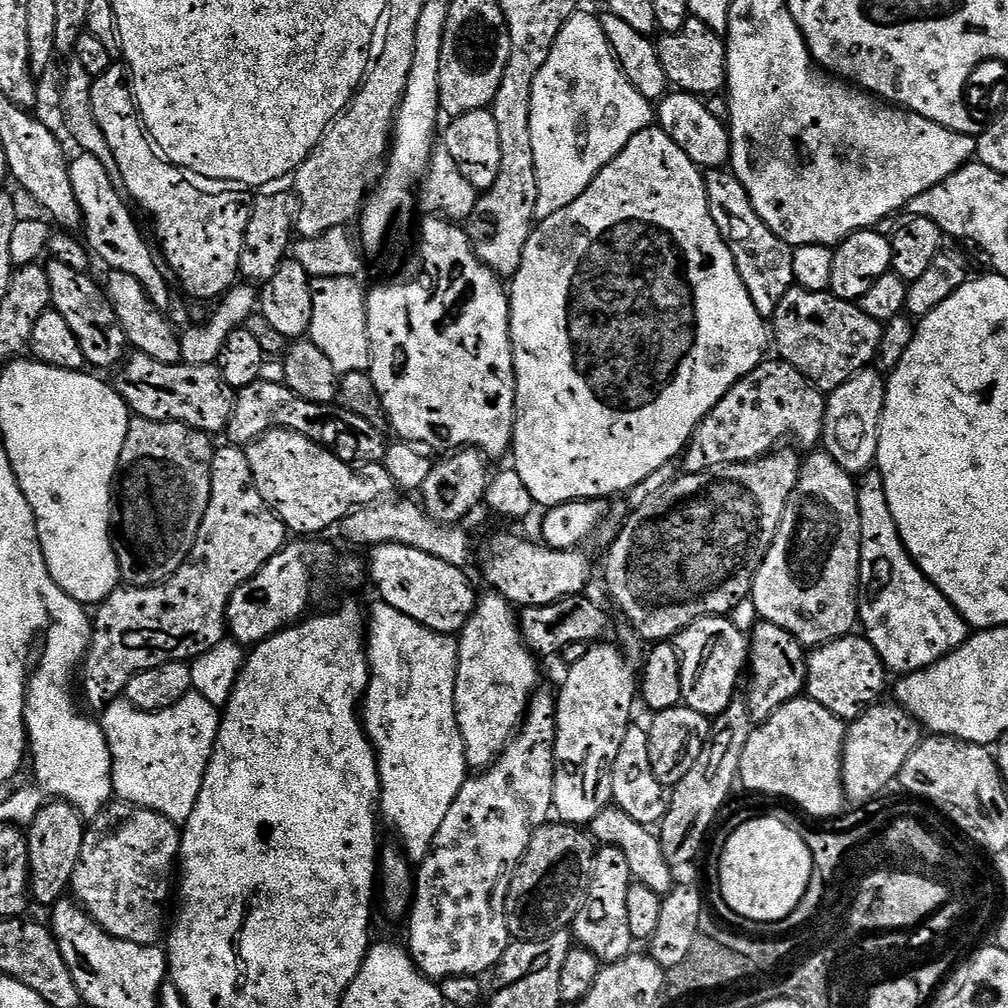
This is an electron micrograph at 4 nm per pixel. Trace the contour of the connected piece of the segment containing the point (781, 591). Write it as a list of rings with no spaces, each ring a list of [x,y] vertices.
[[[816,450],[809,456],[812,457],[809,460],[807,457],[800,469],[798,486],[792,492],[792,497],[786,502],[786,510],[782,514],[778,534],[766,554],[763,566],[760,567],[754,578],[750,599],[754,602],[763,623],[782,626],[782,630],[794,634],[799,644],[804,645],[805,649],[811,650],[820,647],[821,644],[829,644],[831,640],[840,640],[857,627],[860,615],[860,531],[858,530],[858,498],[856,497],[857,481],[854,479],[853,473],[842,470],[840,463],[829,452]]]

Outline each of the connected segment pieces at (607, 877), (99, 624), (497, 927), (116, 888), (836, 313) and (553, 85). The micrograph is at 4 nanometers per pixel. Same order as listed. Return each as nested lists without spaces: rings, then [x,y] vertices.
[[[597,847],[588,897],[584,909],[576,915],[570,931],[579,947],[590,950],[590,954],[597,956],[604,964],[625,960],[633,951],[634,941],[630,934],[630,921],[626,911],[626,894],[630,894],[632,883],[634,877],[626,854],[620,848]]]
[[[240,446],[223,447],[217,447],[212,454],[210,502],[206,506],[202,526],[198,526],[198,538],[184,565],[169,580],[151,588],[131,586],[115,588],[105,598],[103,604],[95,609],[92,620],[92,641],[88,647],[88,655],[84,657],[78,673],[78,688],[82,693],[83,703],[85,705],[88,703],[89,709],[107,708],[110,701],[117,699],[123,693],[130,678],[142,670],[150,670],[171,660],[191,662],[196,657],[206,654],[206,650],[214,650],[218,642],[226,639],[228,603],[234,590],[238,590],[242,582],[254,578],[254,574],[258,574],[258,570],[262,570],[262,566],[266,566],[266,562],[270,562],[270,558],[274,558],[274,554],[278,554],[289,539],[288,529],[272,513],[262,494],[258,494],[258,486],[250,470],[247,451]]]
[[[537,687],[533,692],[528,711],[503,755],[488,769],[465,780],[438,834],[434,834],[432,849],[415,869],[414,895],[406,916],[406,947],[421,974],[433,982],[454,976],[483,977],[483,972],[491,973],[495,969],[508,949],[510,937],[504,911],[512,875],[518,870],[534,834],[549,823],[554,812],[557,693],[544,687]]]
[[[123,802],[109,803],[108,807],[87,825],[84,833],[84,841],[82,842],[82,854],[78,858],[78,866],[74,866],[74,878],[70,885],[71,895],[74,897],[76,903],[87,912],[88,917],[94,922],[98,922],[98,926],[102,926],[102,930],[106,930],[114,938],[122,938],[126,942],[134,942],[135,944],[147,944],[149,946],[159,945],[166,932],[164,915],[168,912],[168,895],[170,895],[171,892],[173,895],[174,892],[174,869],[177,867],[178,857],[180,855],[181,835],[181,829],[177,824],[170,818],[166,818],[154,810],[138,808],[134,804],[125,804]]]
[[[794,286],[770,318],[770,336],[779,359],[797,368],[811,384],[827,394],[869,367],[880,352],[884,324],[870,318],[859,303],[843,300],[832,291],[815,292]]]
[[[587,10],[576,12],[566,26],[562,26],[550,50],[550,58],[546,58],[546,66],[538,70],[538,78],[534,78],[534,94],[530,98],[530,138],[534,141],[534,166],[538,174],[537,221],[550,218],[550,214],[558,214],[558,210],[570,206],[570,202],[594,182],[596,175],[622,154],[626,142],[630,142],[634,134],[653,127],[653,124],[653,101],[642,98],[642,94],[630,86],[599,19]]]

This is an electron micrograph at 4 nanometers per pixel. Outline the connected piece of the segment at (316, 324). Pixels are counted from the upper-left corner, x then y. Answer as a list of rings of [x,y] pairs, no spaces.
[[[353,276],[348,277],[320,277],[313,279],[312,282],[312,295],[314,298],[313,309],[314,312],[311,314],[311,326],[309,328],[309,339],[313,344],[318,346],[325,354],[326,358],[330,359],[330,362],[333,363],[334,370],[337,375],[341,376],[346,373],[358,373],[358,372],[368,372],[371,369],[372,359],[370,358],[370,346],[368,338],[368,328],[366,326],[366,310],[365,302],[367,300],[365,289],[362,290],[361,286],[357,283],[358,280]]]

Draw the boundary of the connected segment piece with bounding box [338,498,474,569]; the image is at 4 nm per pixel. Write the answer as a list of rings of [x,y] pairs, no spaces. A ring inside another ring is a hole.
[[[385,498],[375,500],[372,504],[363,504],[360,508],[353,508],[352,512],[345,516],[338,525],[341,532],[352,544],[357,544],[363,550],[377,548],[380,544],[405,544],[411,548],[422,550],[434,558],[442,558],[442,562],[450,562],[450,566],[467,569],[468,563],[473,563],[474,548],[472,552],[472,540],[464,526],[454,524],[439,524],[437,520],[430,518],[427,512],[415,499]]]

